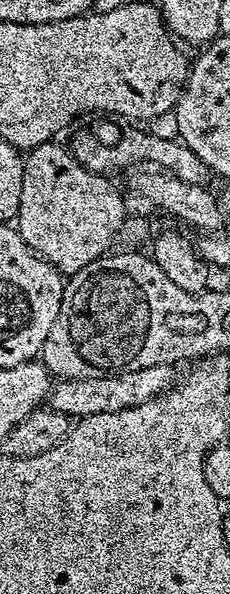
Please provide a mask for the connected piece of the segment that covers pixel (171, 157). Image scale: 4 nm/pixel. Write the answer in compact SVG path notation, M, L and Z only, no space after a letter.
M133 127L129 129L121 138L118 139L117 145L104 145L99 138L93 133L77 133L73 137L71 152L73 158L83 167L87 167L93 173L102 175L114 175L121 173L124 169L129 169L132 165L145 164L145 167L152 167L157 171L172 173L173 176L183 179L192 185L208 186L210 184L211 170L195 151L191 151L186 145L182 145L180 140L170 136L158 137L152 131L146 131L144 128Z

